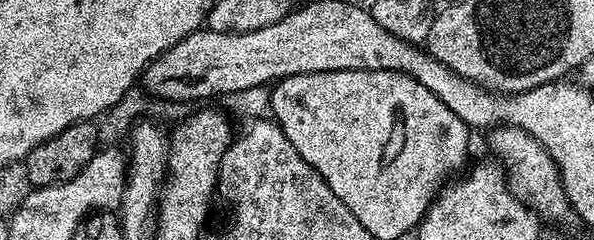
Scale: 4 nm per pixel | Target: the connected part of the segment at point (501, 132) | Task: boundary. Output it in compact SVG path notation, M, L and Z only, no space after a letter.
M504 124L497 128L490 129L487 144L491 147L490 155L498 158L505 165L511 191L519 197L522 202L528 205L532 211L535 212L540 219L544 221L551 220L553 222L561 222L568 215L571 214L568 196L565 194L563 178L559 172L556 163L549 155L548 151L535 138L533 138L527 131L515 128L511 124Z

